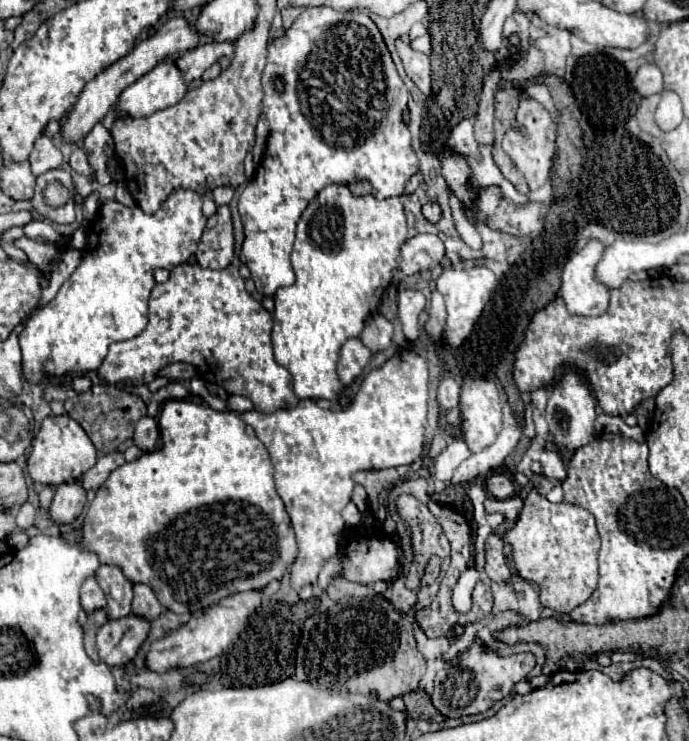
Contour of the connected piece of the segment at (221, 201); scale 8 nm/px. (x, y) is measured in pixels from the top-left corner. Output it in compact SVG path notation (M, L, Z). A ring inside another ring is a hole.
M217 187L213 191L213 201L217 205L229 205L231 199L233 199L233 189L231 187Z

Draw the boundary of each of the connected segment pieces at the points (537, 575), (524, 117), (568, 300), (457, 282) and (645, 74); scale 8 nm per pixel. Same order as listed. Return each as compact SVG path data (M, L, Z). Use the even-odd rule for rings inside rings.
M537 487L531 489L515 525L505 535L491 533L485 541L485 573L495 583L505 583L505 543L513 547L513 561L519 575L539 585L539 601L543 607L557 613L569 613L595 591L599 577L599 535L595 517L587 509L565 501L551 503Z
M523 95L521 101L519 101L517 123L521 123L521 127L525 129L525 133L521 133L517 127L509 129L505 133L505 139L503 139L503 149L513 159L513 163L523 173L523 177L527 179L529 189L535 191L551 175L551 159L555 155L555 123L553 123L549 111L539 101L527 97L527 95Z
M597 239L589 241L581 251L569 257L563 269L561 297L571 313L603 315L609 307L611 289L597 281L595 267L605 253L605 245Z
M469 267L469 269L445 269L437 279L437 291L445 297L447 307L447 323L443 331L443 339L449 347L459 347L471 335L483 307L489 303L491 293L497 285L497 279L487 267Z
M653 63L639 67L637 75L633 77L633 89L639 97L649 97L663 91L663 77Z

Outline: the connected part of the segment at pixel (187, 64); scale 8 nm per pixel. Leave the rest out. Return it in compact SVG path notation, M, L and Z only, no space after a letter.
M211 43L211 45L199 45L197 49L187 51L175 61L175 67L183 73L183 79L191 83L193 79L199 79L207 67L211 67L219 57L233 57L235 45L233 43Z

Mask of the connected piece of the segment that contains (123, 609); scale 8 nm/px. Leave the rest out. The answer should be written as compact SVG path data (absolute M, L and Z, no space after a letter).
M101 565L95 571L97 583L107 597L107 615L111 619L121 619L131 613L131 599L133 599L133 585L123 577L119 567Z

